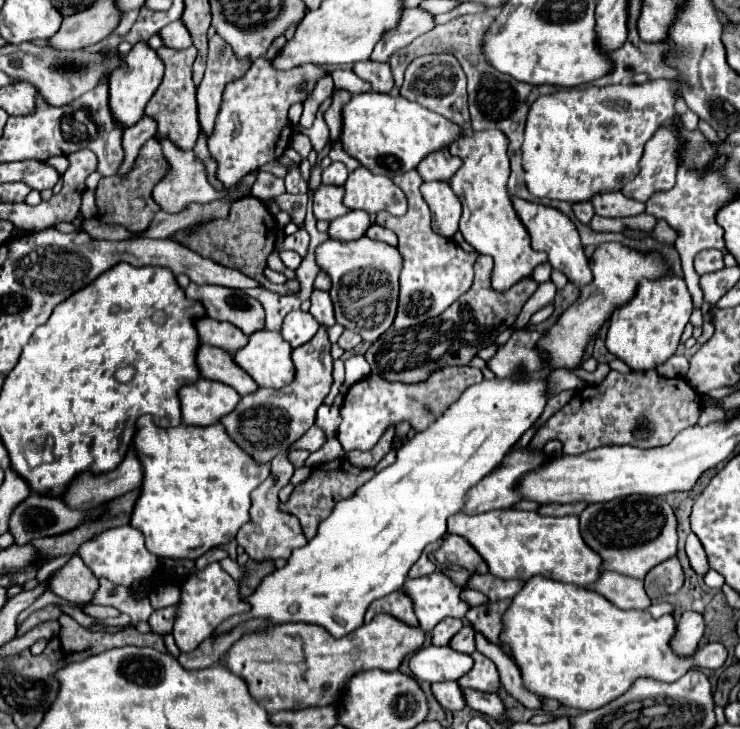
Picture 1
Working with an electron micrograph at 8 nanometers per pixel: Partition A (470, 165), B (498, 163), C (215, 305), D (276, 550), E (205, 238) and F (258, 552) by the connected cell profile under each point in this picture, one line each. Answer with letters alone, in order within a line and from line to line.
A B
C
D F
E

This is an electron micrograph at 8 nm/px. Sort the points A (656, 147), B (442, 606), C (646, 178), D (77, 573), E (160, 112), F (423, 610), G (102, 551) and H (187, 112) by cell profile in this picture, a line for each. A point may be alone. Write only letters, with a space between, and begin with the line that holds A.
A C
B F
D
E H
G

